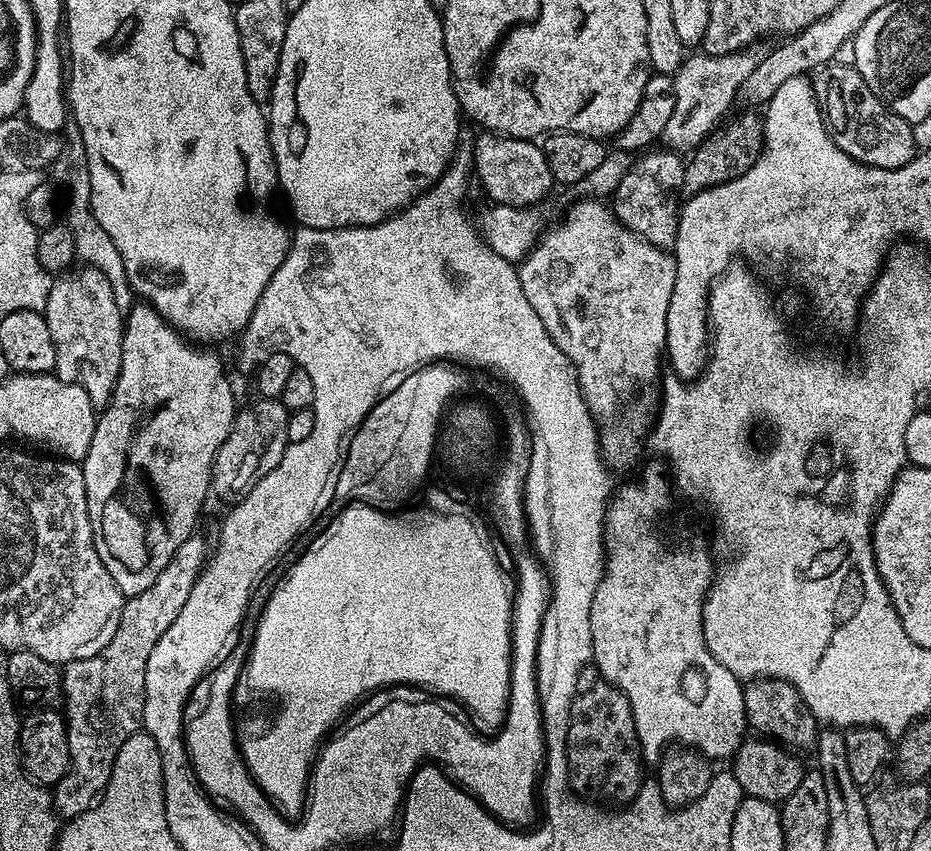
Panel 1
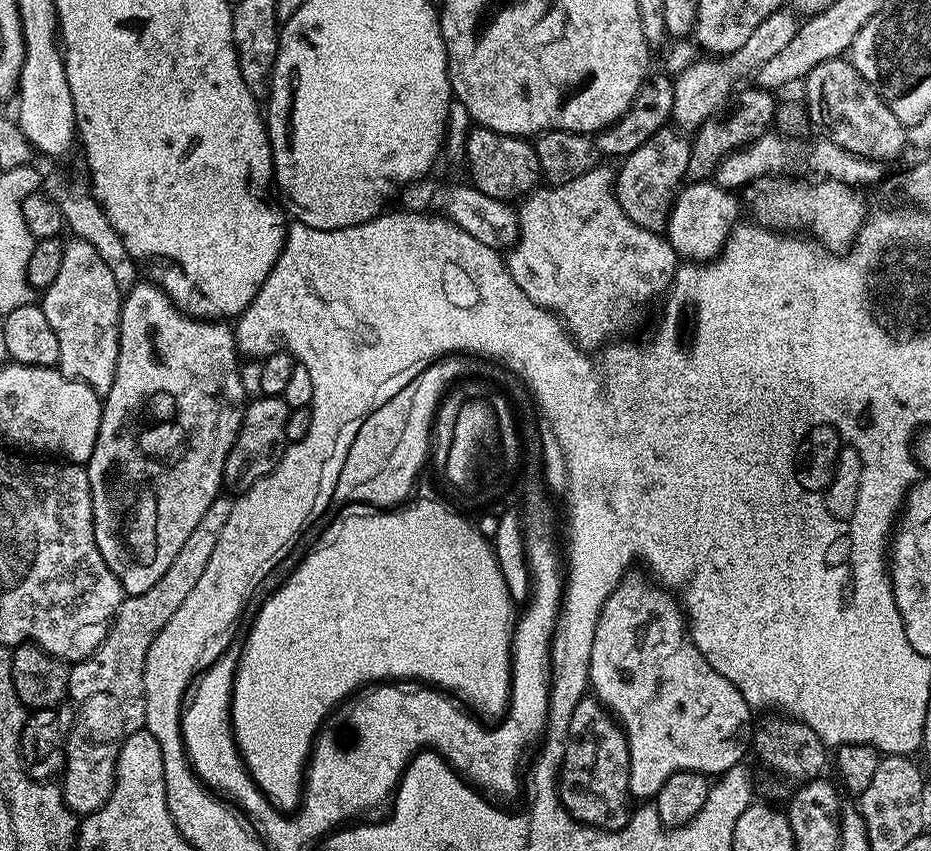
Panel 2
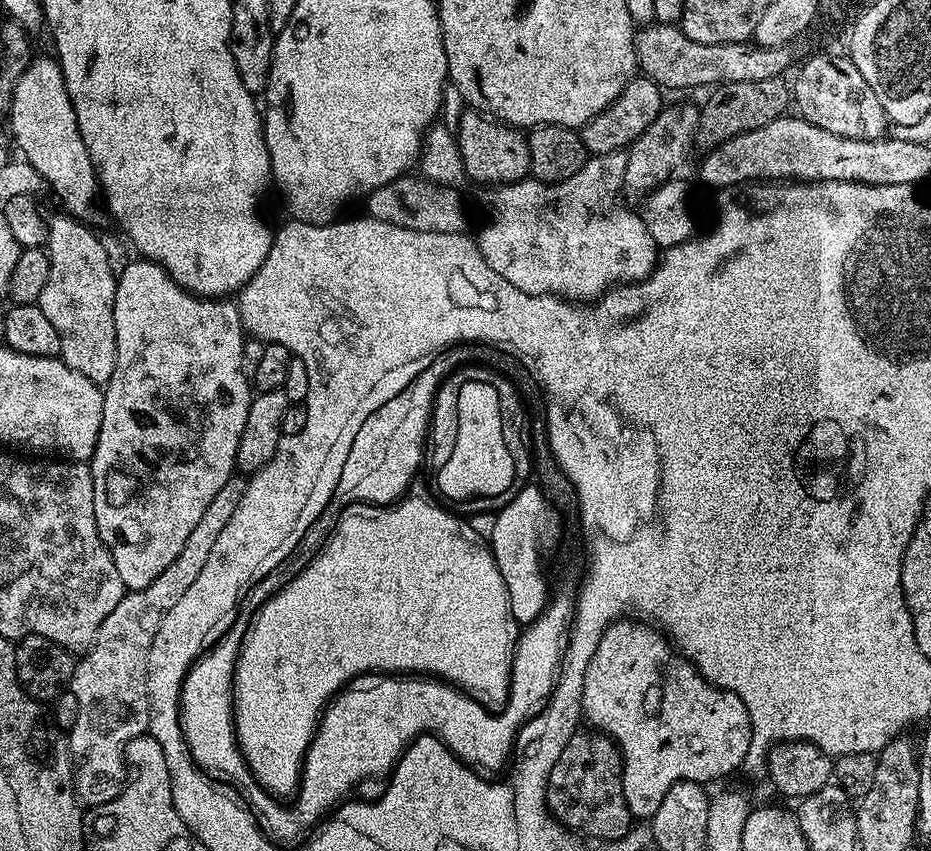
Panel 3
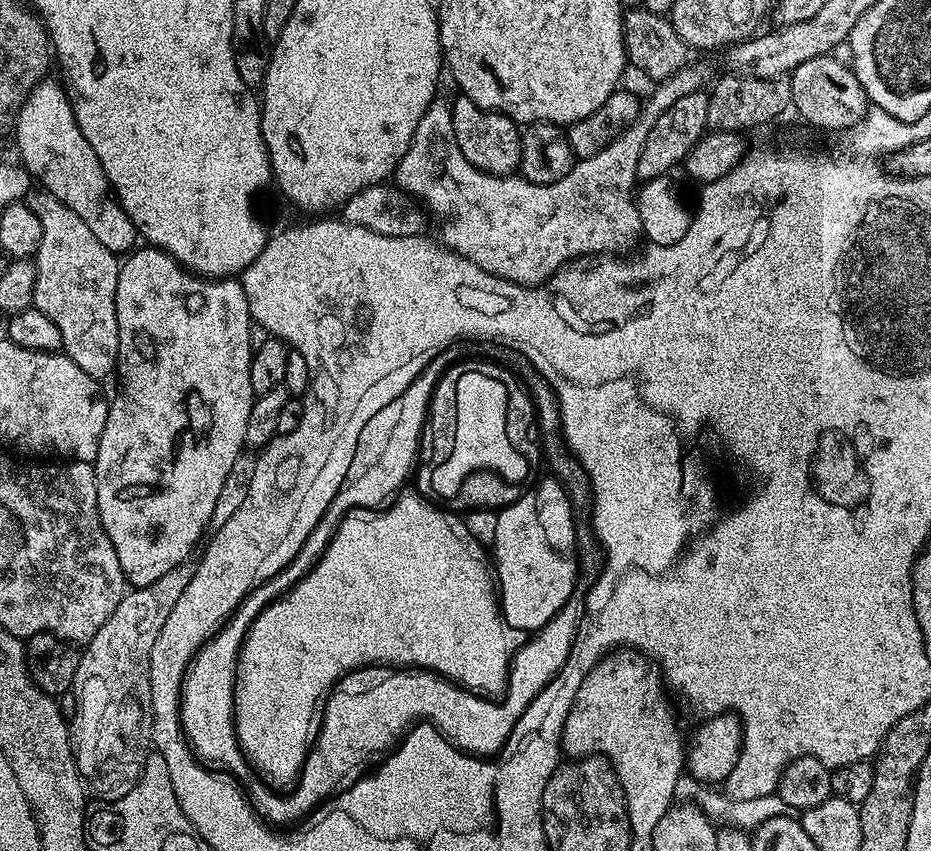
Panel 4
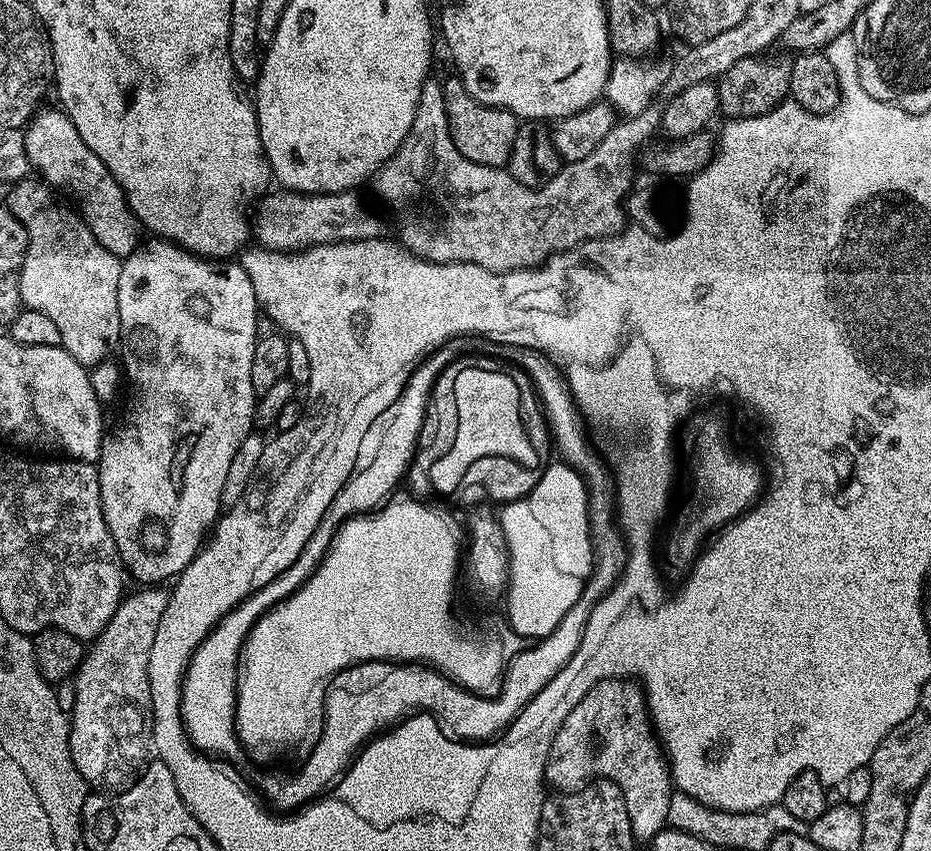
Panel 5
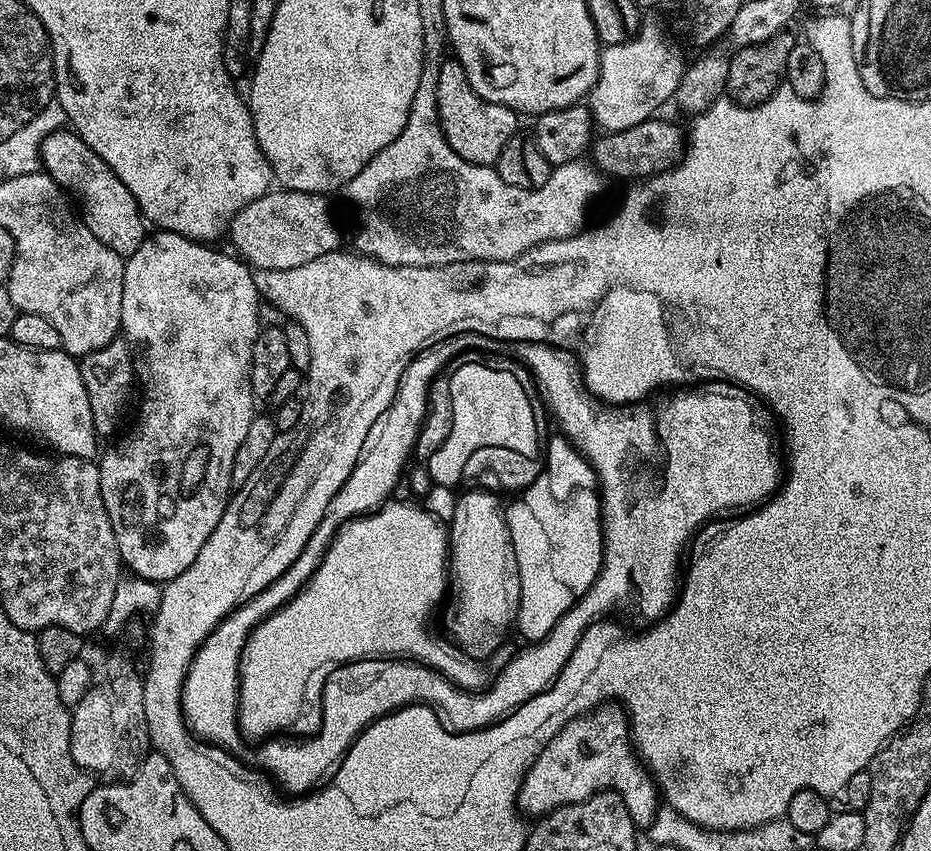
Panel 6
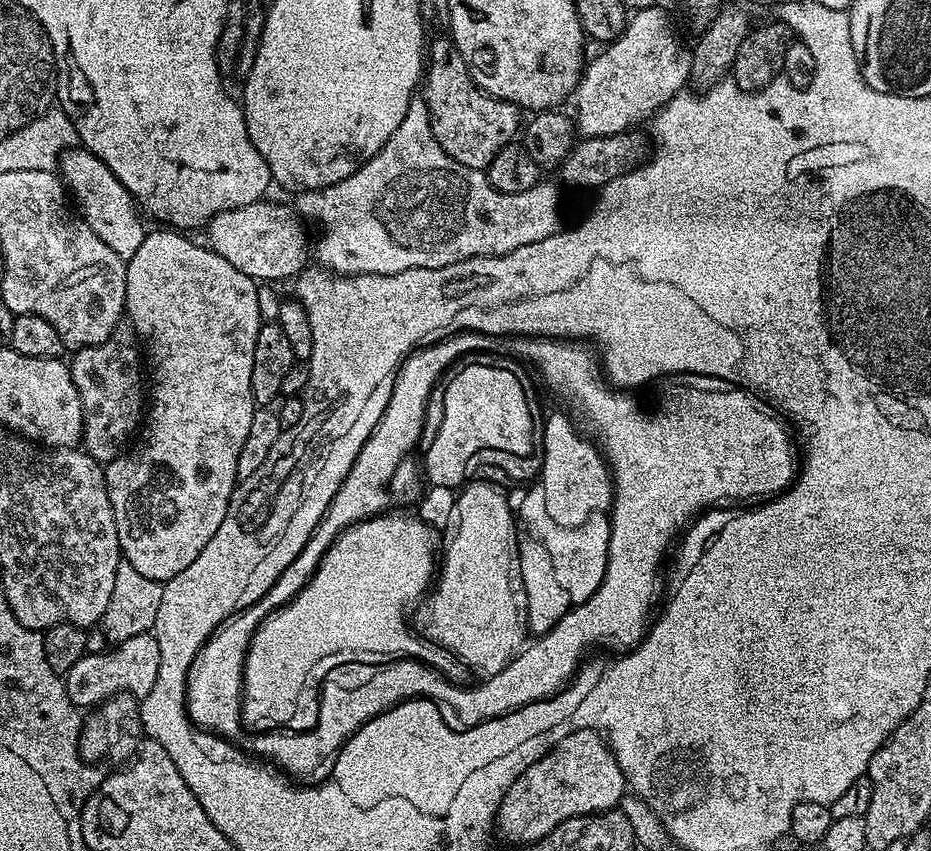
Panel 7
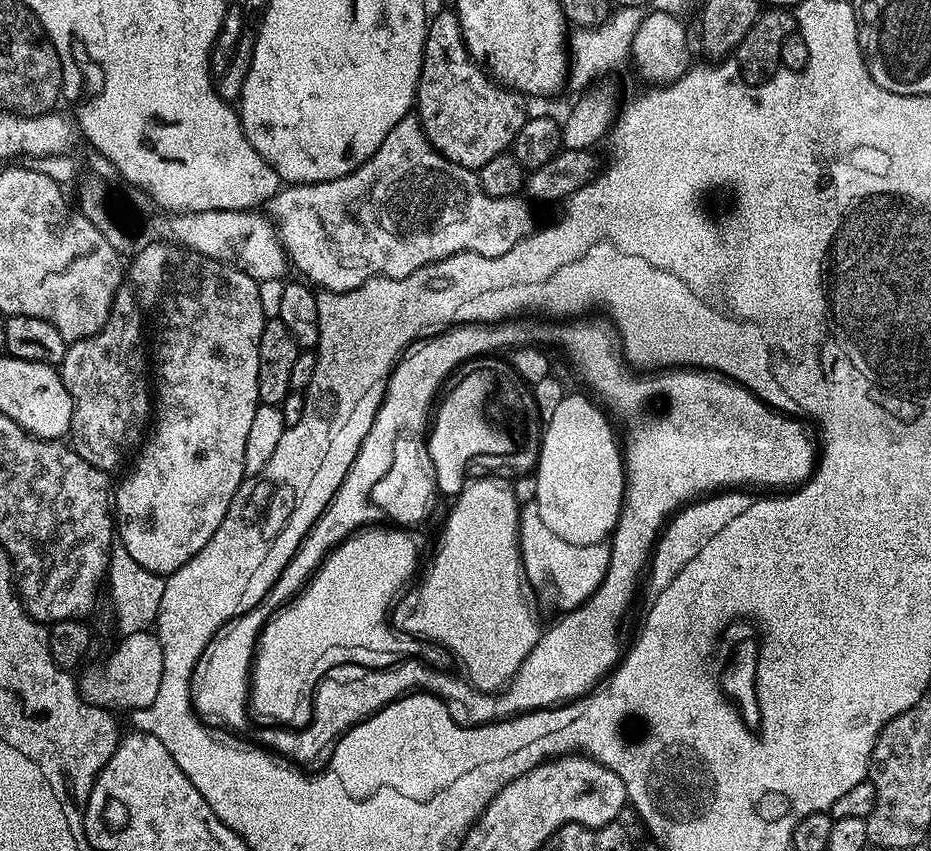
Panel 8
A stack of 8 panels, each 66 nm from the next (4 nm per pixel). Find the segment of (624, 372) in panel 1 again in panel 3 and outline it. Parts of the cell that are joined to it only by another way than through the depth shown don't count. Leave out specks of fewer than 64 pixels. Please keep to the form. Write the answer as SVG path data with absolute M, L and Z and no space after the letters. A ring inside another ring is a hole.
M624 150L601 156L589 155L578 174L557 184L525 178L517 184L497 187L492 196L492 204L496 207L492 221L481 230L480 236L475 237L486 266L526 294L563 296L573 302L595 302L610 288L646 279L657 266L658 245L650 238L643 215L627 208L624 194L627 157Z

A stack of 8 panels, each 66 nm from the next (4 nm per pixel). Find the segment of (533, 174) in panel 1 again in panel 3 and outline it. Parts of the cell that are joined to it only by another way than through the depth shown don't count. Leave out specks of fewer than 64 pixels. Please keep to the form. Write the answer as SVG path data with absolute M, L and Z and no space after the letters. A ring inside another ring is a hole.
M475 110L462 114L459 132L455 133L456 145L464 163L464 176L480 184L503 186L517 184L530 173L530 150L525 133L495 118L489 118Z

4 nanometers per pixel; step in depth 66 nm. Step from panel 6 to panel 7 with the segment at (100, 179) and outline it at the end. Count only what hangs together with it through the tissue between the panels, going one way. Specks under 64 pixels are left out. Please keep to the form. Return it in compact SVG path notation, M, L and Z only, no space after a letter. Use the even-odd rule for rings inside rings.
M83 146L70 147L59 159L58 175L63 180L65 189L74 200L76 195L77 202L84 207L82 218L90 226L90 230L94 230L94 234L98 234L98 238L102 238L102 242L106 242L106 246L110 246L110 250L118 254L118 258L125 262L134 258L134 253L138 251L138 246L142 246L146 235L145 217L126 186L118 182L106 162L102 162Z

